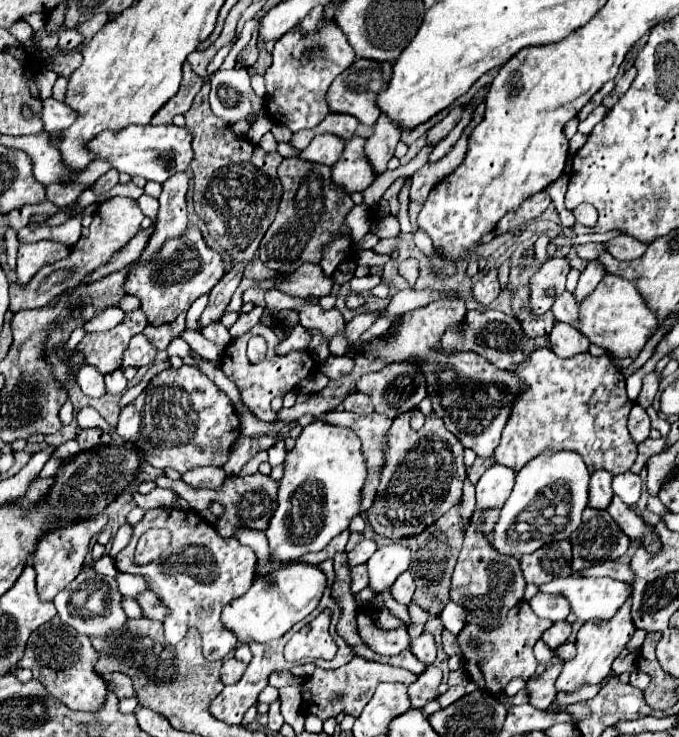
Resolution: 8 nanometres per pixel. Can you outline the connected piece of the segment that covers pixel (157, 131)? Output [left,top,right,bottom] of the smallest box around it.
[87,125,193,183]

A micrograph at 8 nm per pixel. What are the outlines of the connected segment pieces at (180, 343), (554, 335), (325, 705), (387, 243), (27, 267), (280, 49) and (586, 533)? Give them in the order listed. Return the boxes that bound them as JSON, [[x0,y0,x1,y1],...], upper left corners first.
[[167,339,193,357],[549,321,589,357],[301,657,417,719],[373,237,399,255],[17,241,70,281],[265,7,355,133],[571,509,631,571]]

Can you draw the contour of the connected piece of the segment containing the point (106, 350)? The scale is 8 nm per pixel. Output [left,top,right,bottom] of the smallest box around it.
[77,311,147,373]

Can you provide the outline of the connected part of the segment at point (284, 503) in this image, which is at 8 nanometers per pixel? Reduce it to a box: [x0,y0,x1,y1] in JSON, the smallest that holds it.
[265,419,367,561]

